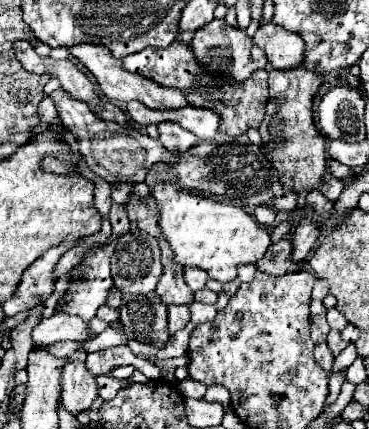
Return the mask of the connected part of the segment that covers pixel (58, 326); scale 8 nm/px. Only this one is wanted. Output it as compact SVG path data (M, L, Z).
M56 312L50 318L42 318L32 330L32 340L36 344L54 344L60 340L84 342L86 338L88 322L78 320L78 316L66 316L62 312Z

